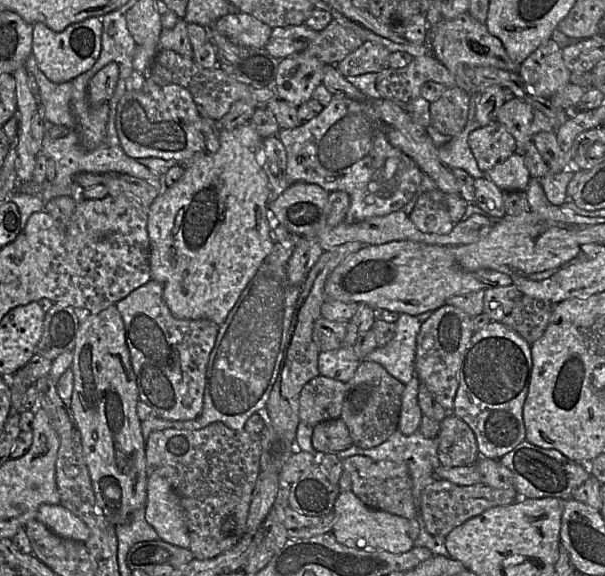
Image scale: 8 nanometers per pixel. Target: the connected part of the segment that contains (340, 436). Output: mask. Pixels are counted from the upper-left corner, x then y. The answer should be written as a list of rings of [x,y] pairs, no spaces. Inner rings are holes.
[[[341,419],[324,421],[313,427],[312,446],[317,454],[338,453],[352,445],[349,429]]]

